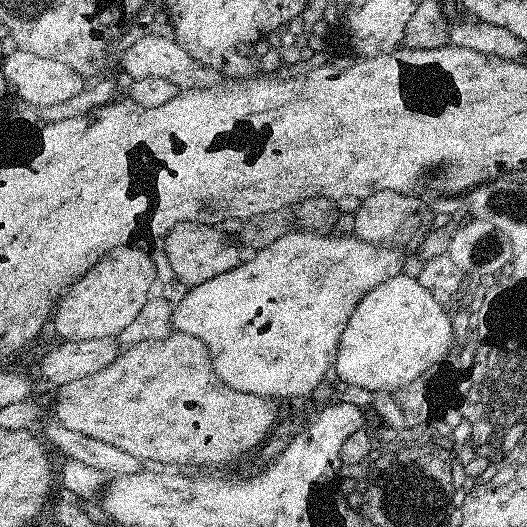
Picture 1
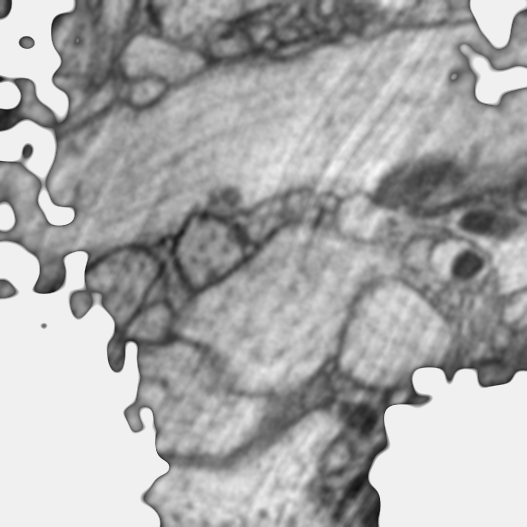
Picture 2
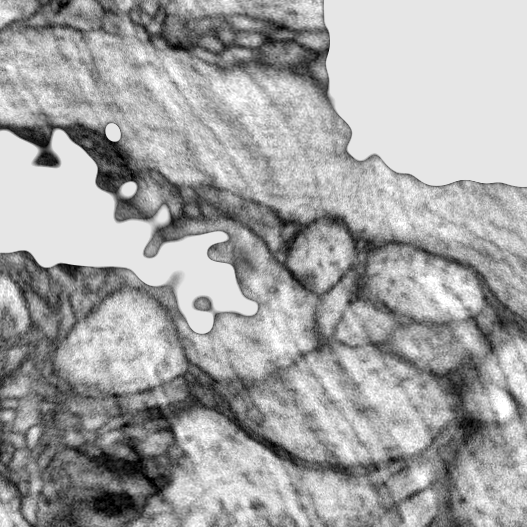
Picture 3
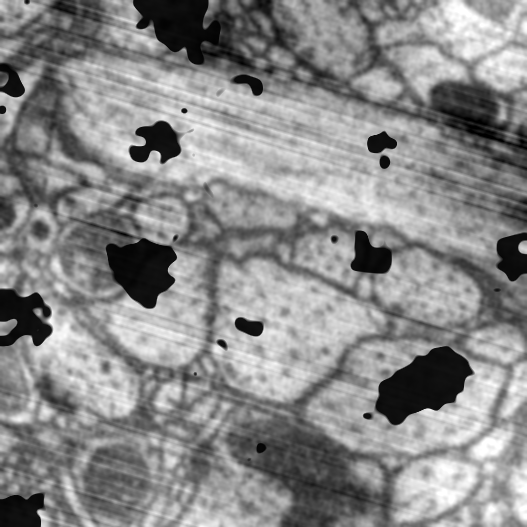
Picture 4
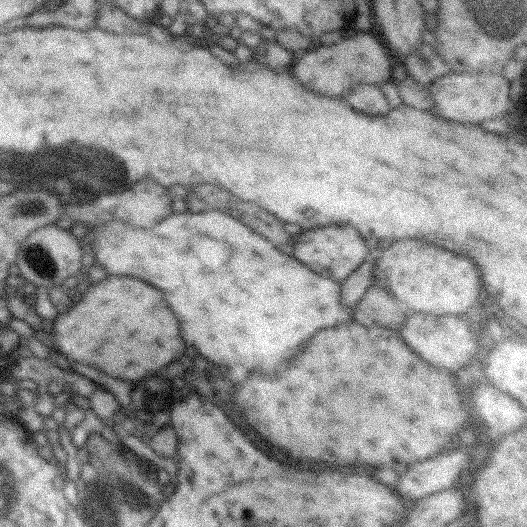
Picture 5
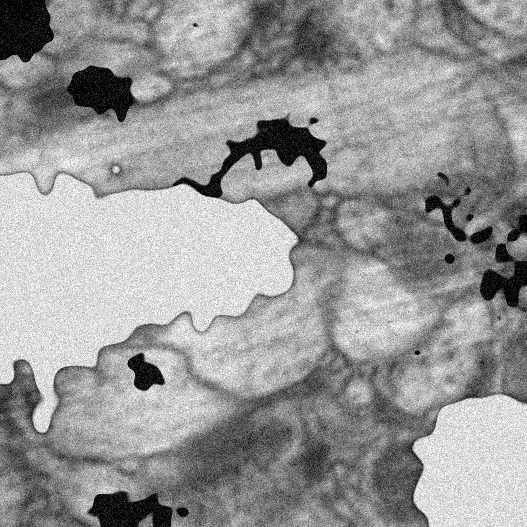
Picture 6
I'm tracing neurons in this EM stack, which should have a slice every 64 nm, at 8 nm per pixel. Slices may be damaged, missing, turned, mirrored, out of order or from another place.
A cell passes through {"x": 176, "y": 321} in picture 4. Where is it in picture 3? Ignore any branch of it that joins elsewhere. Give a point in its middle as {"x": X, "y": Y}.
{"x": 129, "y": 347}

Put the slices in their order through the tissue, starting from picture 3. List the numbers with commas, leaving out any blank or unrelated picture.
3, 5, 2, 1, 6, 4

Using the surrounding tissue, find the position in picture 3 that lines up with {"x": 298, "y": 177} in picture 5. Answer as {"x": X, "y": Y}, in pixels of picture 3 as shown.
{"x": 307, "y": 166}

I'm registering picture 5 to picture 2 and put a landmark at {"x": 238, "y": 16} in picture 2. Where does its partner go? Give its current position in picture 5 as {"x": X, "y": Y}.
{"x": 267, "y": 24}

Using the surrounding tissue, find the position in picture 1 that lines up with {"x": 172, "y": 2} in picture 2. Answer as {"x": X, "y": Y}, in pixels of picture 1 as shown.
{"x": 191, "y": 11}

